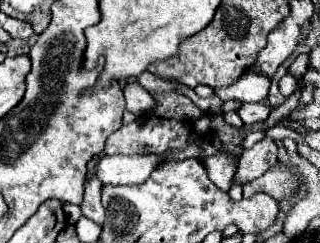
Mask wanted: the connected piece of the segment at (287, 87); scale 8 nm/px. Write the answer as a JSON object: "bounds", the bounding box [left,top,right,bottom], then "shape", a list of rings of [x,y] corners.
{"bounds":[279,74,297,96],"shape":[[[285,74],[281,80],[279,80],[279,90],[283,96],[291,96],[295,90],[297,90],[297,82],[291,74]]]}

